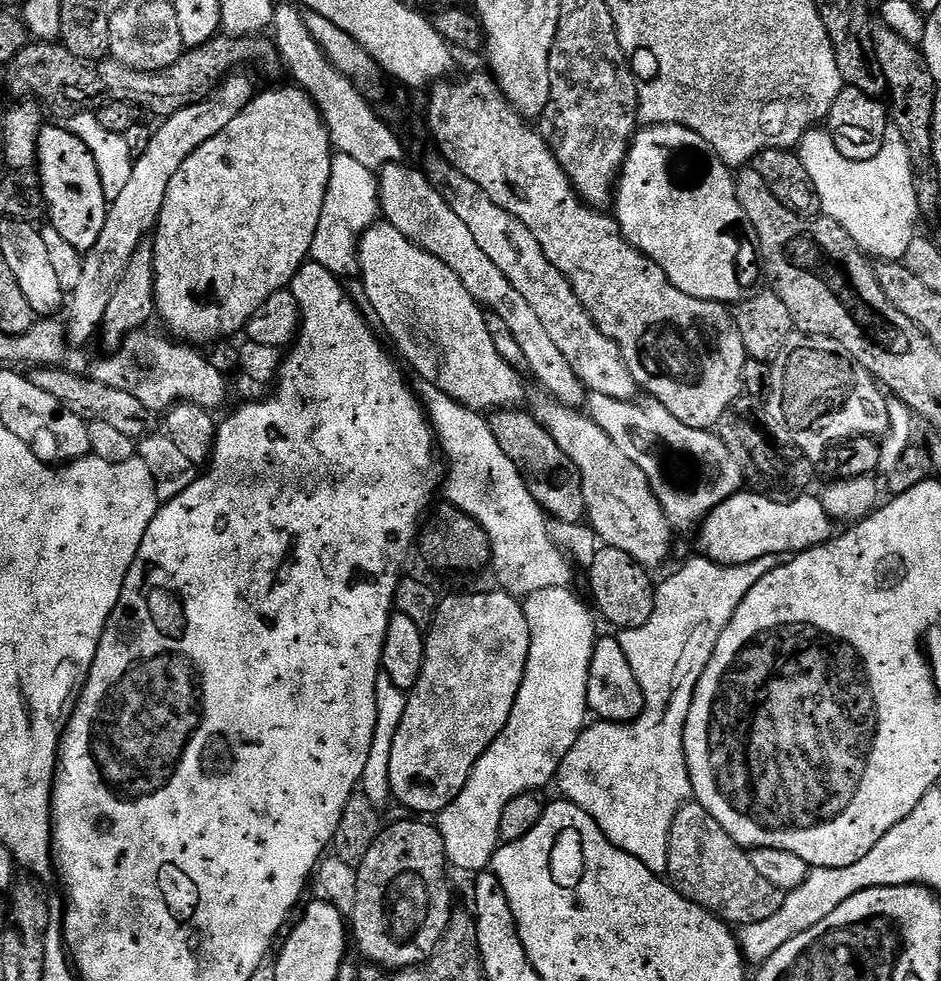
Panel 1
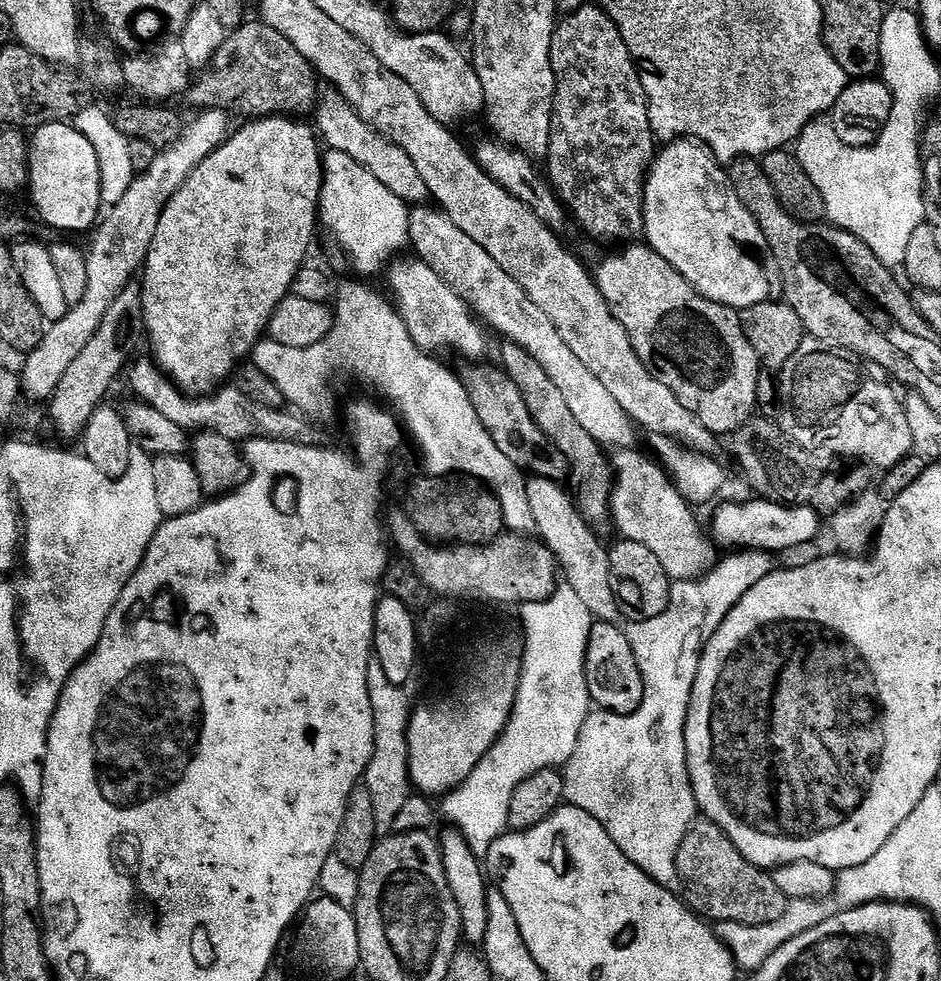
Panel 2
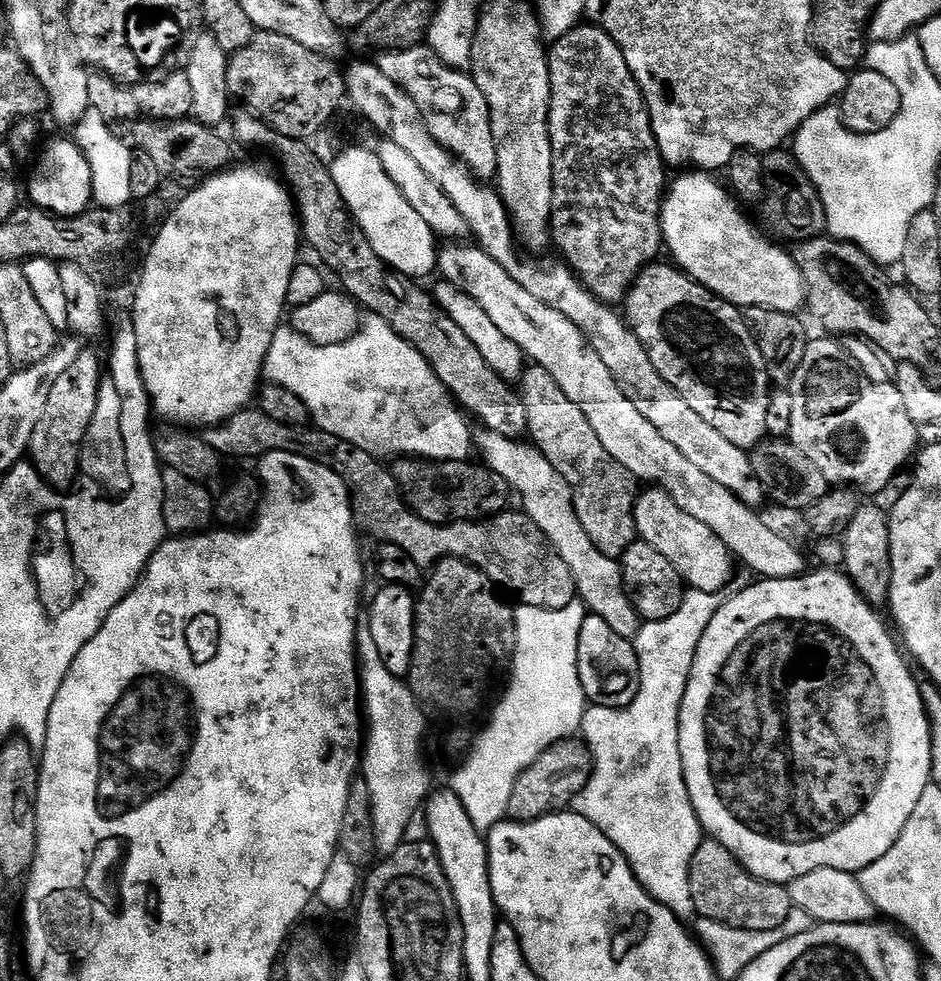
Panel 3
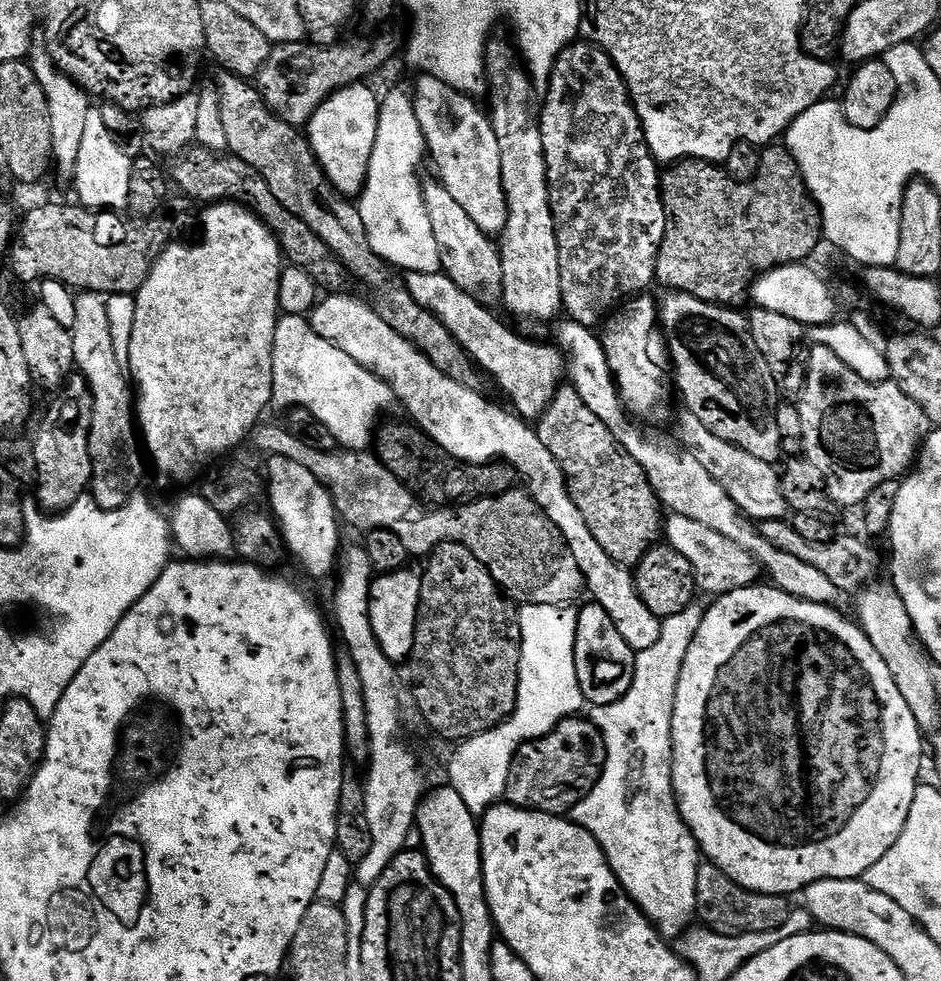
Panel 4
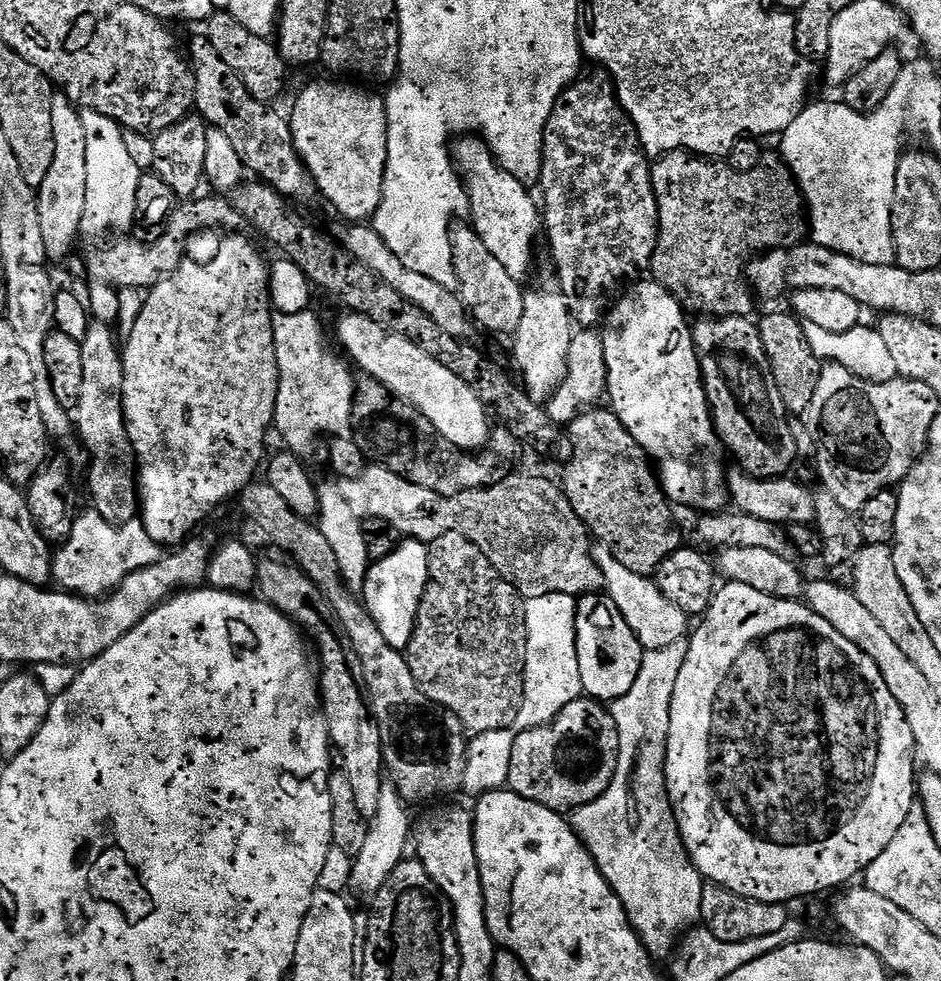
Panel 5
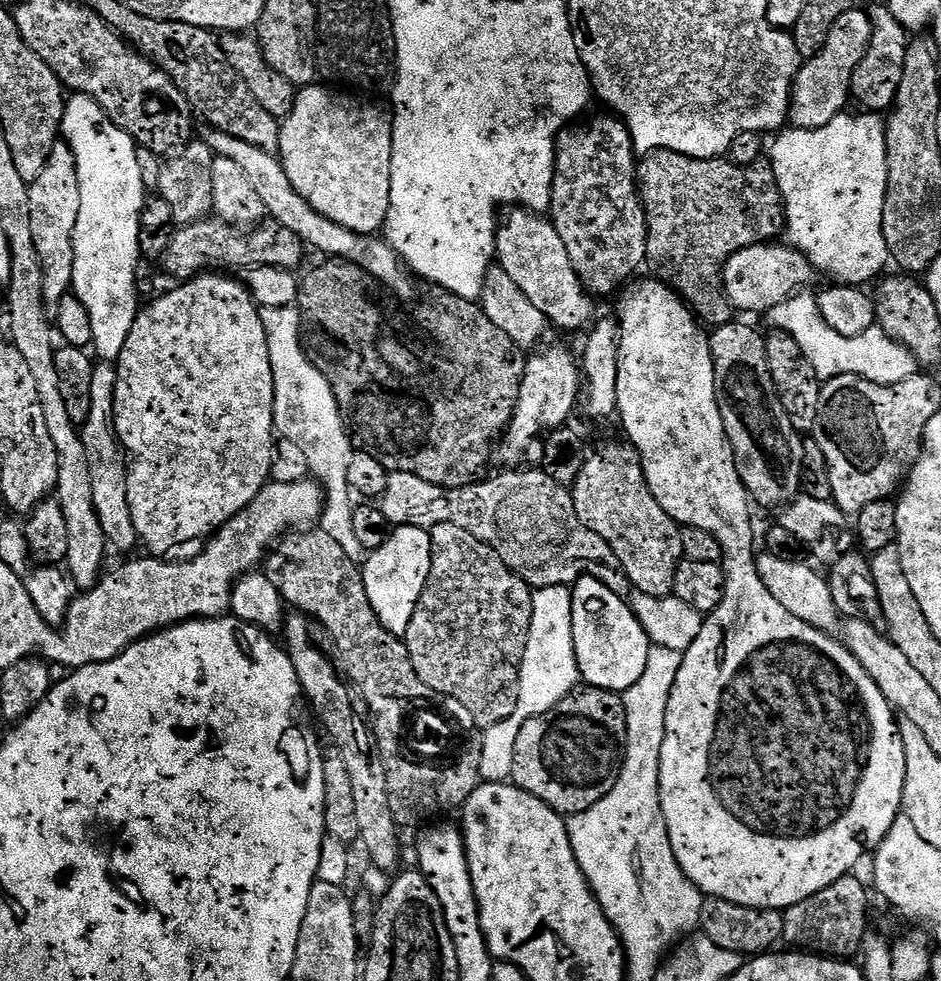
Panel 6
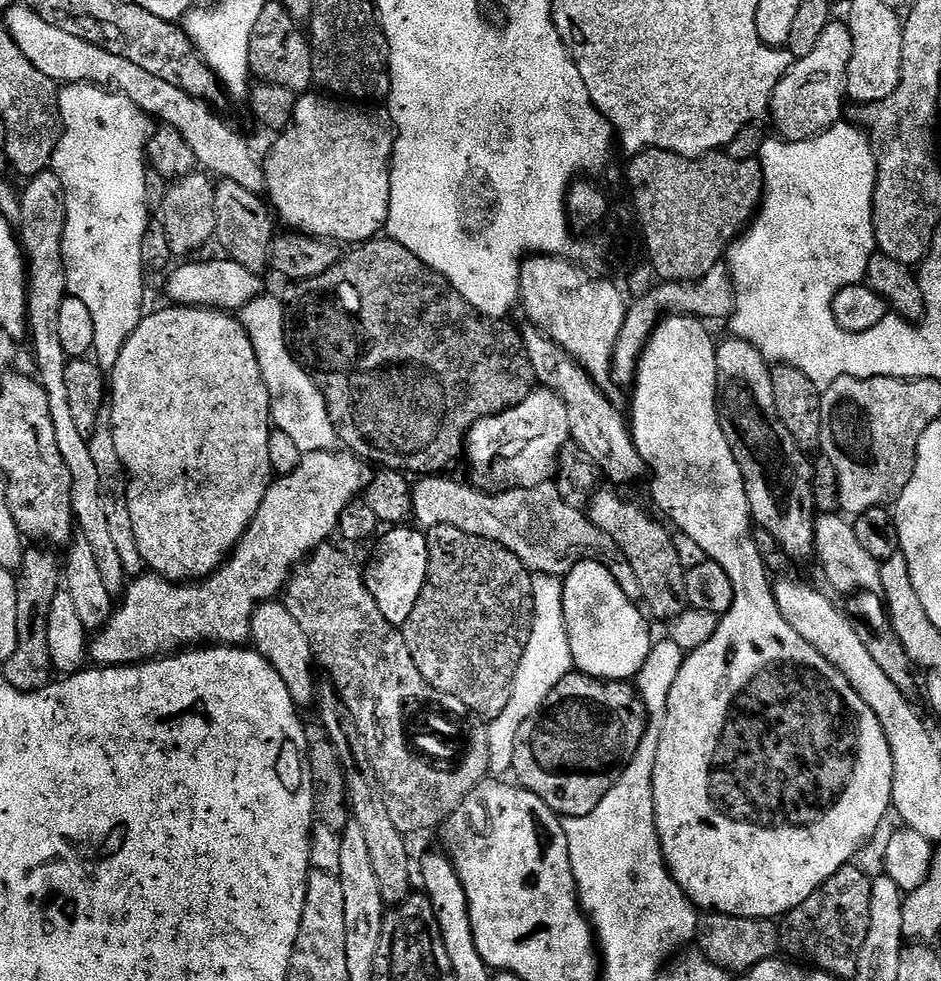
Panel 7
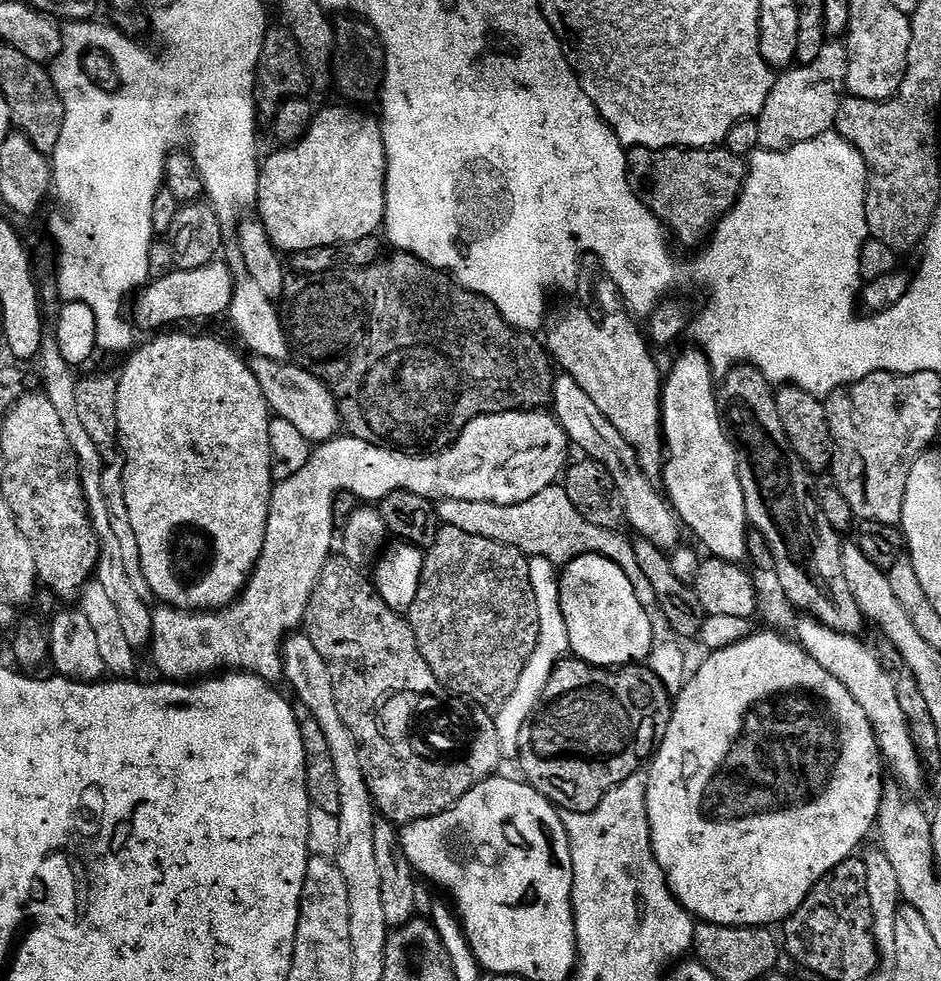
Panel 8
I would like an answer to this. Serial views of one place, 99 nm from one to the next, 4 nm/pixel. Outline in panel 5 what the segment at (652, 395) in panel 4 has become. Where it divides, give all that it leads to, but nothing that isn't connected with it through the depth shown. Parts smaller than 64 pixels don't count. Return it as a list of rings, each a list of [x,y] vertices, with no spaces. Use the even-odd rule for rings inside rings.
[[[644,278],[627,289],[613,303],[602,324],[604,357],[606,358],[606,370],[608,371],[606,400],[610,405],[610,411],[620,419],[622,426],[626,426],[626,430],[632,435],[634,442],[638,442],[638,446],[654,465],[655,471],[658,473],[660,487],[664,489],[664,494],[668,497],[669,501],[676,506],[681,504],[684,508],[697,508],[695,511],[700,514],[717,514],[724,512],[730,504],[726,467],[724,468],[724,460],[720,457],[722,445],[720,437],[716,435],[716,426],[712,423],[712,409],[708,406],[708,395],[704,389],[704,379],[700,373],[700,363],[698,362],[698,354],[696,353],[694,338],[692,337],[693,325],[690,323],[690,320],[688,324],[687,319],[689,320],[689,317],[686,315],[683,306],[661,284],[656,283],[655,280]]]

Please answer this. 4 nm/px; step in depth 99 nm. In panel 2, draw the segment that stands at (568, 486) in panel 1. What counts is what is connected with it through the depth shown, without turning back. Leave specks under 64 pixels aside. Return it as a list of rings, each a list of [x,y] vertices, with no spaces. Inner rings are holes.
[[[469,363],[469,368],[462,372],[462,379],[482,426],[486,426],[490,438],[494,438],[498,450],[502,450],[502,454],[506,454],[506,458],[510,458],[510,462],[525,474],[557,482],[567,481],[570,465],[566,454],[562,454],[562,450],[558,450],[558,446],[554,446],[534,422],[530,410],[526,410],[526,402],[522,402],[522,394],[518,394],[518,386],[514,386],[503,367],[491,368],[484,363]]]

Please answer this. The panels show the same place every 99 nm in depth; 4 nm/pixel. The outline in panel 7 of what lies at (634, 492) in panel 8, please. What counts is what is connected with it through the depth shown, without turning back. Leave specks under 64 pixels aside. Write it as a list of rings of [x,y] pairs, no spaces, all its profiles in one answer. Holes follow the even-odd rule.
[[[535,326],[525,327],[522,332],[524,345],[530,354],[537,381],[543,387],[559,394],[570,414],[570,437],[573,445],[581,448],[585,457],[596,463],[597,469],[604,472],[616,484],[628,484],[640,475],[645,475],[644,459],[632,441],[632,429],[629,421],[607,400],[605,389],[597,386],[592,375],[580,365],[558,342],[554,342],[546,333]]]

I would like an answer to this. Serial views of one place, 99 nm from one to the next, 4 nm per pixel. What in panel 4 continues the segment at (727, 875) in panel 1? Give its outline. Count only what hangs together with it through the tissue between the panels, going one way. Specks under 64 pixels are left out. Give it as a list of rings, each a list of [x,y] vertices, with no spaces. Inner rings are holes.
[[[704,862],[698,870],[698,886],[696,887],[696,916],[705,928],[714,930],[723,936],[753,936],[766,934],[770,930],[778,930],[788,923],[794,911],[789,897],[774,894],[758,894],[738,886],[734,878],[722,874],[718,866]]]

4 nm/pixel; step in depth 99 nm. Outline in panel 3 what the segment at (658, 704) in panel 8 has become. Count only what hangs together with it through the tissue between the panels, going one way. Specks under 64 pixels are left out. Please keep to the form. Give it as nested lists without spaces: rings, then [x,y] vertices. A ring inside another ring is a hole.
[[[580,738],[560,740],[546,750],[514,782],[514,794],[510,794],[507,819],[512,822],[537,820],[553,812],[563,812],[571,805],[572,799],[586,786],[592,776],[592,754]]]

